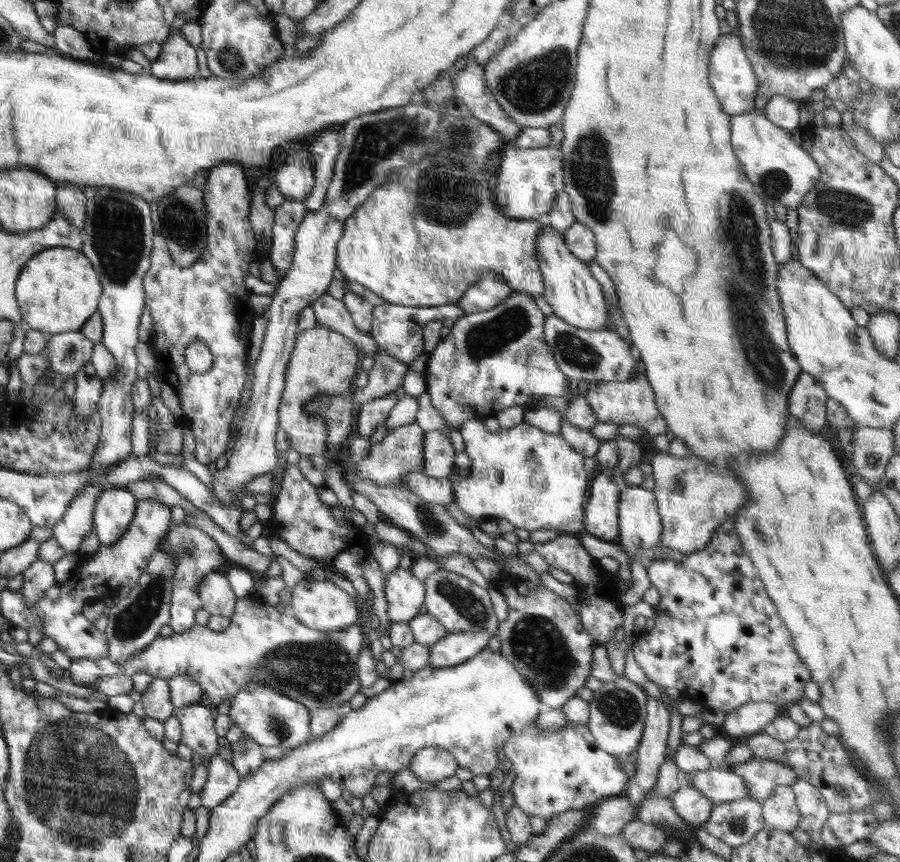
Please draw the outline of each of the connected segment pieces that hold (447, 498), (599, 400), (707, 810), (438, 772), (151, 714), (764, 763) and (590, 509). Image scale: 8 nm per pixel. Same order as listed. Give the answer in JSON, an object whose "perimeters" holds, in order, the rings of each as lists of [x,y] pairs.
{"perimeters":[[[[408,472],[402,476],[402,485],[419,495],[424,502],[446,506],[454,504],[454,491],[449,480],[450,477],[436,479],[426,477],[421,472]]],[[[644,373],[630,381],[593,383],[590,385],[585,399],[589,402],[598,423],[630,424],[644,429],[644,432],[651,436],[667,434],[666,421],[657,409],[652,387]]],[[[683,781],[681,787],[670,798],[674,810],[690,824],[705,824],[708,822],[714,803],[696,790],[689,781]]],[[[425,746],[412,758],[410,770],[424,782],[434,782],[454,776],[459,764],[454,755],[440,746]]],[[[152,679],[146,690],[141,693],[146,717],[165,722],[174,715],[175,706],[172,704],[169,692],[167,679]]],[[[756,756],[746,762],[731,764],[728,767],[745,780],[749,788],[749,796],[759,803],[763,803],[773,793],[774,788],[780,785],[792,786],[798,778],[791,766]]],[[[601,473],[592,480],[590,499],[583,513],[583,526],[592,536],[610,542],[618,540],[621,485],[606,473]]]]}

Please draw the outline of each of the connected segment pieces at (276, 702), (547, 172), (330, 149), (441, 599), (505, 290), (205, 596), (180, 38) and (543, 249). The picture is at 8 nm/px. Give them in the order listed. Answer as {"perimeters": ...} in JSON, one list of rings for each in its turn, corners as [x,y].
{"perimeters":[[[[249,682],[247,687],[234,697],[229,711],[228,717],[242,729],[243,734],[260,743],[264,748],[279,746],[289,750],[312,738],[311,710],[263,682]]],[[[503,145],[501,163],[493,180],[496,207],[513,219],[544,219],[552,208],[555,194],[564,188],[562,163],[562,151],[549,145],[542,148]]],[[[329,128],[317,134],[313,145],[310,145],[315,183],[310,194],[303,200],[307,212],[314,212],[322,206],[327,198],[327,188],[335,168],[335,160],[340,150],[340,129]]],[[[438,570],[426,578],[423,612],[433,616],[450,633],[488,631],[494,634],[500,624],[493,611],[489,592],[460,574]]],[[[489,270],[476,284],[473,284],[455,302],[465,314],[487,311],[500,304],[515,291],[501,276]]],[[[212,572],[202,580],[198,590],[200,590],[200,600],[202,609],[211,615],[232,617],[237,601],[237,596],[232,592],[226,575]]],[[[171,30],[163,43],[156,60],[151,62],[152,76],[164,80],[192,79],[199,73],[196,49],[179,30]]],[[[544,221],[547,227],[538,234],[535,241],[537,264],[543,280],[543,297],[552,305],[553,315],[559,316],[565,323],[576,328],[597,331],[606,328],[607,323],[607,302],[606,296],[601,289],[601,284],[592,276],[587,263],[576,258],[565,245],[563,236],[556,234]]]]}

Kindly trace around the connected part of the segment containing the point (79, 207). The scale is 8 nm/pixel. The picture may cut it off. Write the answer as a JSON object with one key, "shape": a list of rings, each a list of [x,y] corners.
{"shape":[[[68,181],[58,184],[57,187],[58,212],[66,214],[67,219],[83,233],[87,205],[83,189]]]}

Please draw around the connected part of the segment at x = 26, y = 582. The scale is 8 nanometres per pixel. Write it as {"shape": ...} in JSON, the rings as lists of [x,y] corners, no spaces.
{"shape":[[[36,559],[32,565],[22,573],[23,584],[20,592],[25,596],[27,605],[31,607],[40,597],[43,597],[44,592],[48,588],[52,588],[55,581],[55,570],[52,564]]]}

